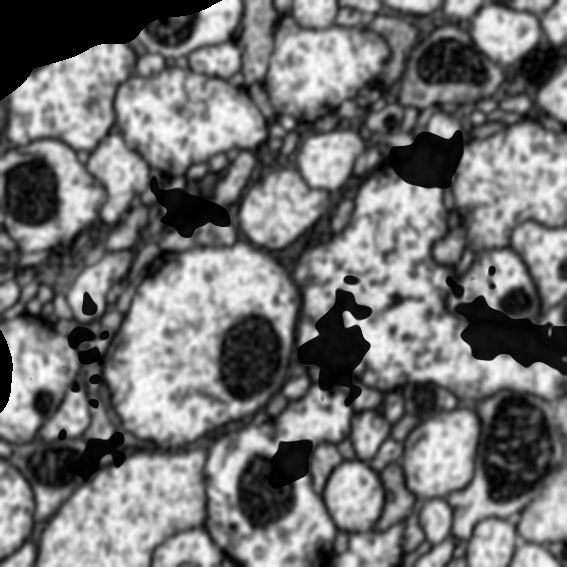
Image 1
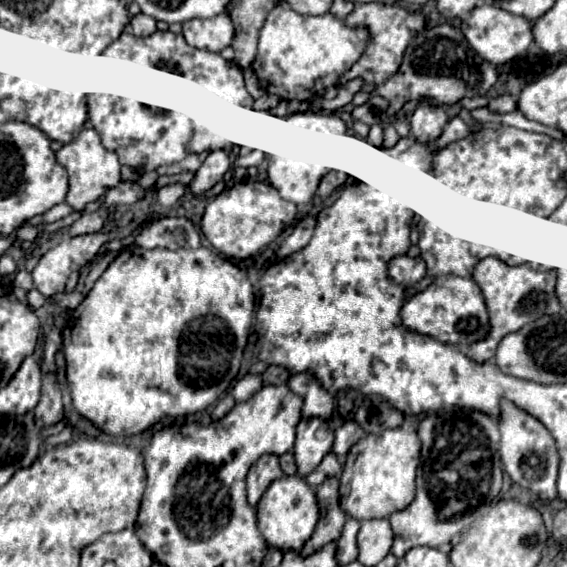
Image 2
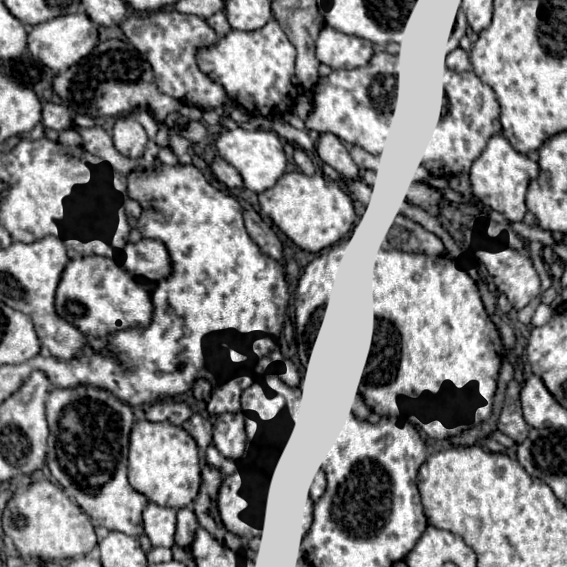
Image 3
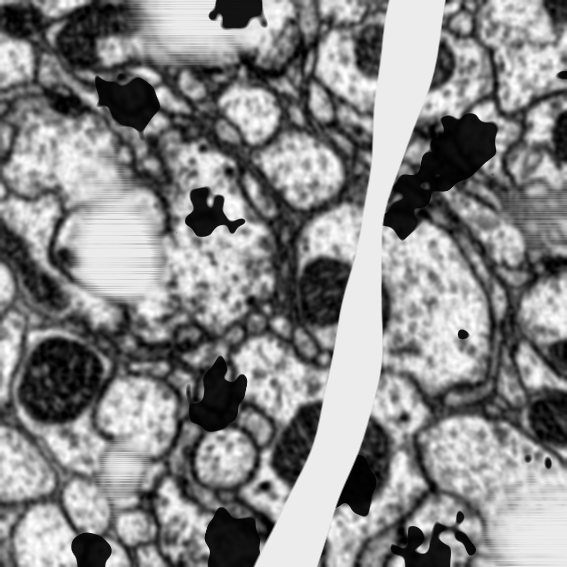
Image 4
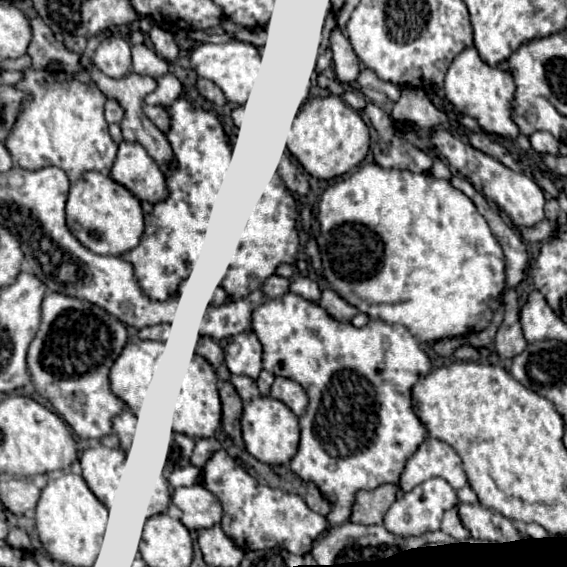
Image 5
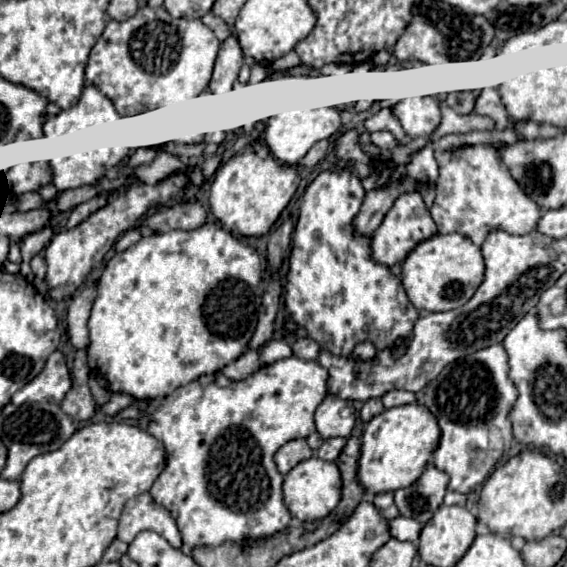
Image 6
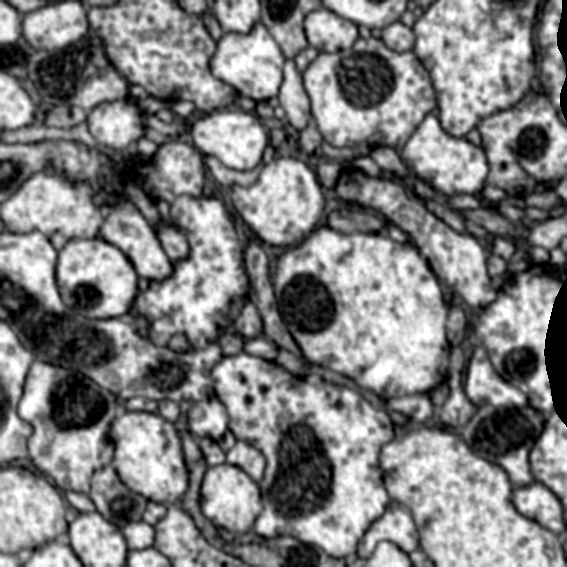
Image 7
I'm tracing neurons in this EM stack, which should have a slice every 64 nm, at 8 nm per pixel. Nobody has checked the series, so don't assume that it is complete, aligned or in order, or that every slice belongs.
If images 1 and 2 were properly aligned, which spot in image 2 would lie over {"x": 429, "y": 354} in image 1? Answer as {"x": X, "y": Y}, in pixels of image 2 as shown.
{"x": 385, "y": 363}

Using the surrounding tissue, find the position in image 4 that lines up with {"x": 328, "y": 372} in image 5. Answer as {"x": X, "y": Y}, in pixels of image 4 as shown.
{"x": 296, "y": 407}

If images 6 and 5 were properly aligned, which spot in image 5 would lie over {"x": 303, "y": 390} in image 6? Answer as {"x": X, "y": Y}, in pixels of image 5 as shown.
{"x": 276, "y": 326}

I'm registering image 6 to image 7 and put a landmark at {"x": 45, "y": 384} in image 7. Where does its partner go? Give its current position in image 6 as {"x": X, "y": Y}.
{"x": 490, "y": 367}

